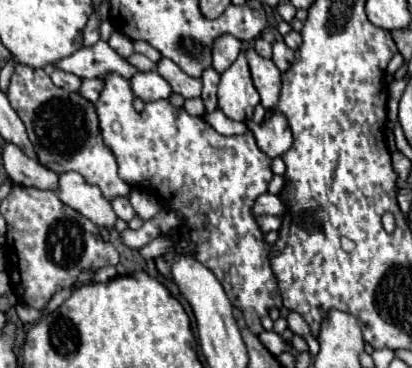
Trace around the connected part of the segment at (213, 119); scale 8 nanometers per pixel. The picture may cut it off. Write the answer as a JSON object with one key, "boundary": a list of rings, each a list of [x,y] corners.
{"boundary":[[[220,109],[215,110],[211,114],[207,114],[205,119],[219,134],[225,136],[240,135],[248,131],[248,127],[244,122],[237,122],[227,118]]]}

